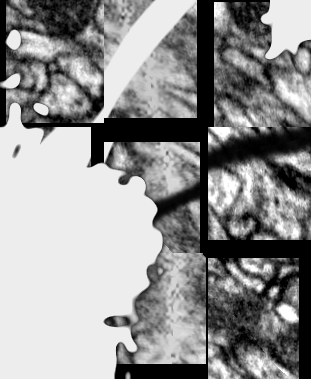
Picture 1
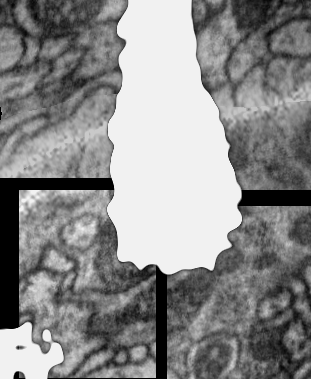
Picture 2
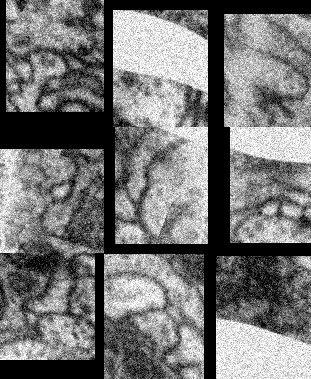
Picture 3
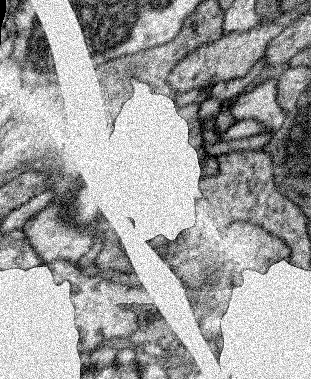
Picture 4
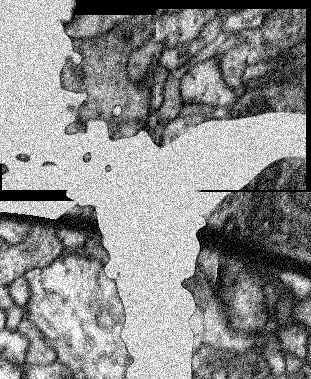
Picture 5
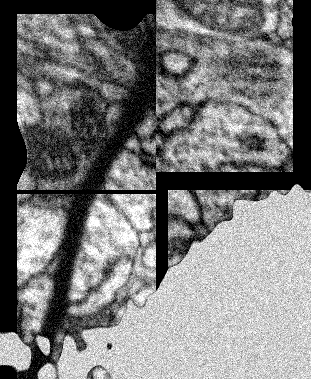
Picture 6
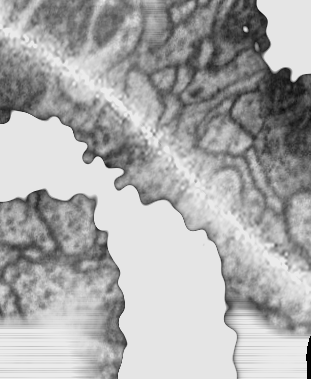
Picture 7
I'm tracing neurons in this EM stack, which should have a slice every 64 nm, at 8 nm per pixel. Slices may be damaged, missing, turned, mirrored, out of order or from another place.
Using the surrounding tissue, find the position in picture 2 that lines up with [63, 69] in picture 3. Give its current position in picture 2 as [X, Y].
[45, 118]

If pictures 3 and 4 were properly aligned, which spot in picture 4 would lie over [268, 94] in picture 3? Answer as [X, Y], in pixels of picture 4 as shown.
[203, 89]

